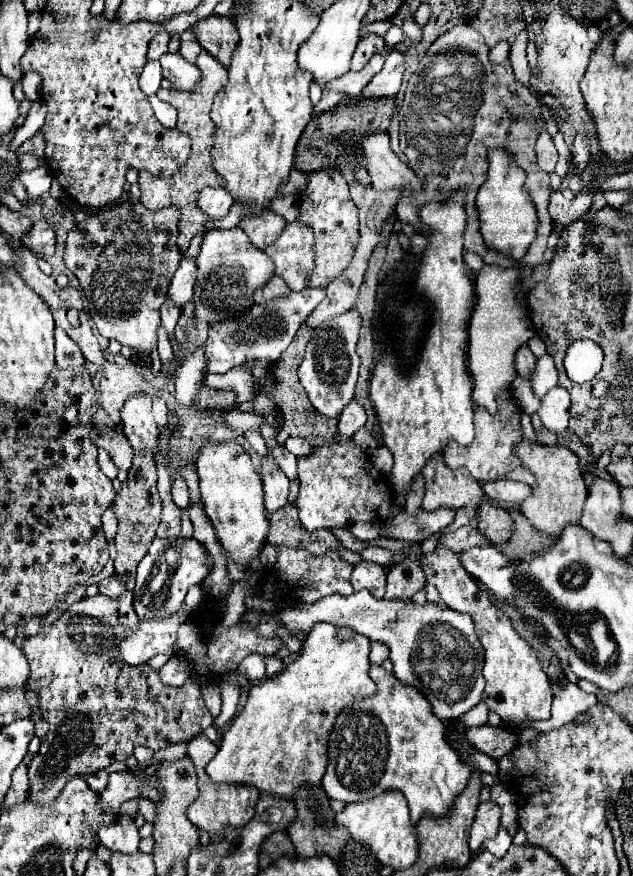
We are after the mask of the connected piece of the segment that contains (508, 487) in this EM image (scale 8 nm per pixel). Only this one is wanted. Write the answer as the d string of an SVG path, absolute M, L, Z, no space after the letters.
M507 479L481 483L481 489L487 497L499 499L499 501L515 501L515 503L521 503L531 493L529 485L517 483L517 481L507 481Z

